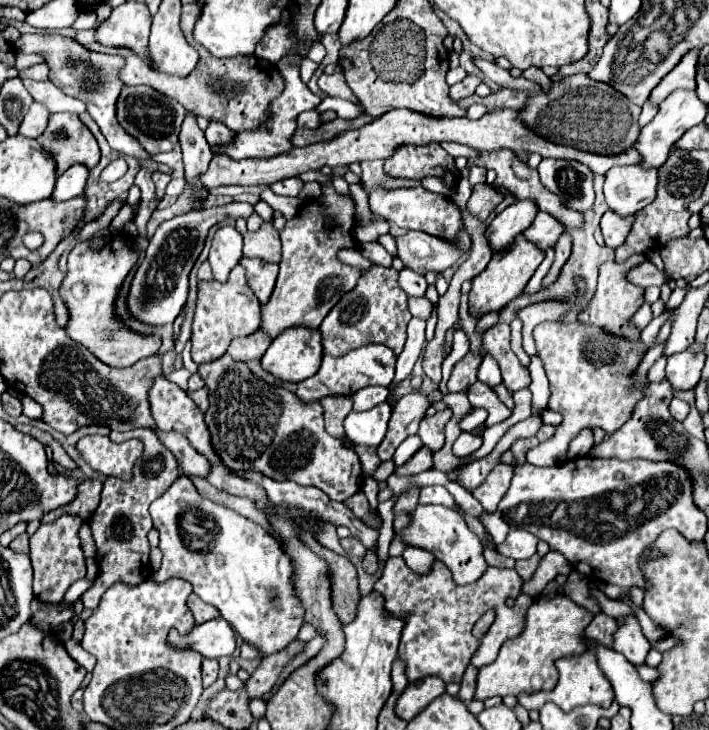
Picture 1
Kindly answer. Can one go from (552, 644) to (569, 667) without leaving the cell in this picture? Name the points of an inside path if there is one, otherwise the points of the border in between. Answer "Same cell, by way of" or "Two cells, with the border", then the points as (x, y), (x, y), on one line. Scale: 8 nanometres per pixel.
Two cells, with the border (517, 697), (523, 693), (531, 695), (552, 690), (559, 680), (559, 670), (555, 665), (556, 660), (564, 656), (583, 654), (587, 650)

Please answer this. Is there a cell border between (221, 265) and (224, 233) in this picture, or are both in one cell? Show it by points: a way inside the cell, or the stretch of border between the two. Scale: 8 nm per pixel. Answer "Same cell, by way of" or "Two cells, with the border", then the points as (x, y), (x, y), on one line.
Same cell, by way of (222, 265)

